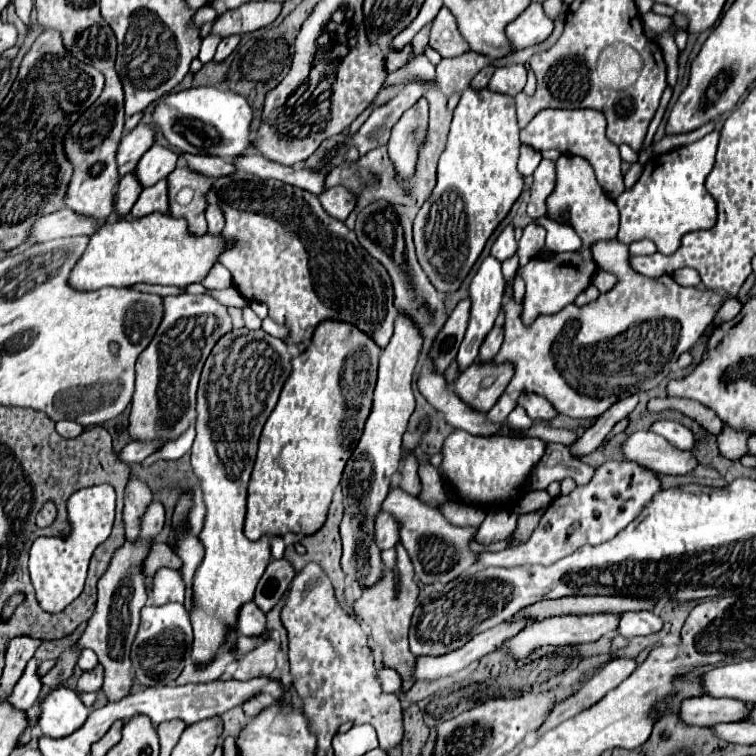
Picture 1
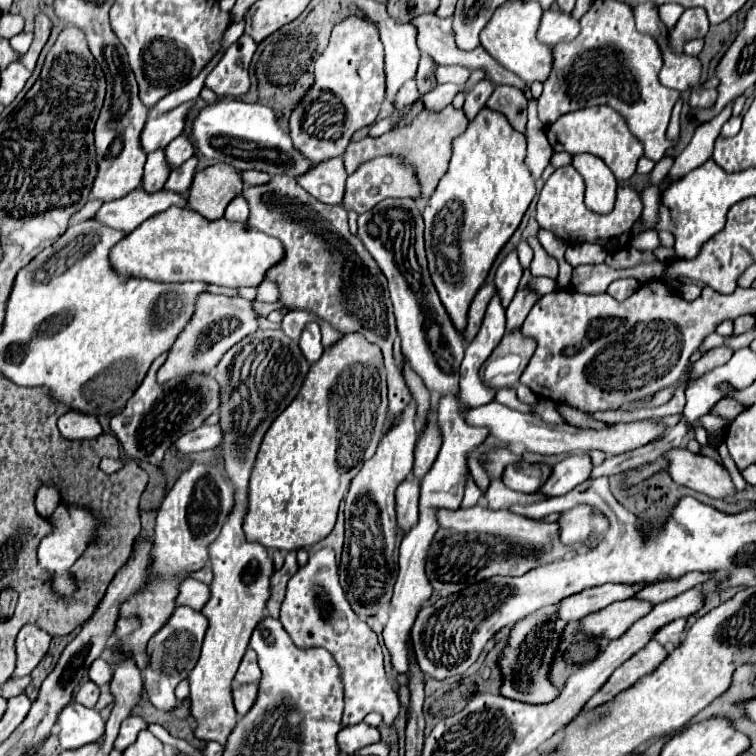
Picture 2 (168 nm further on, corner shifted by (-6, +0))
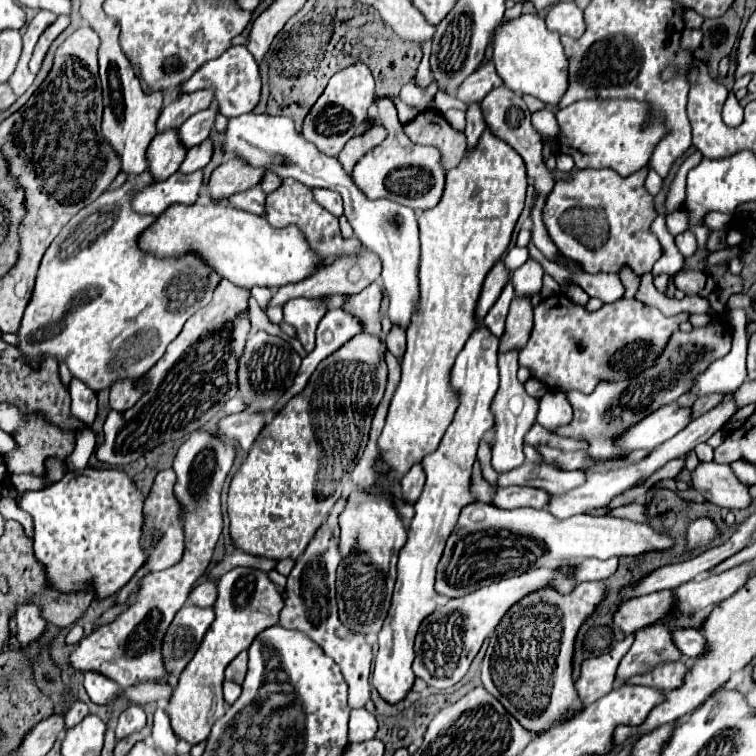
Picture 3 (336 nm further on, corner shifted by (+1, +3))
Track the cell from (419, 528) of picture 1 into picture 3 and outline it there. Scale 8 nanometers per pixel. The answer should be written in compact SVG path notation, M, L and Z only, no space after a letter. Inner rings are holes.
M473 502L461 510L459 524L447 540L443 558L437 566L435 590L447 598L457 598L531 568L553 568L567 560L577 562L583 558L607 560L611 556L641 556L673 546L675 542L671 536L655 532L649 524L637 524L623 518L577 514L567 520L557 520L547 510L503 510L491 504Z

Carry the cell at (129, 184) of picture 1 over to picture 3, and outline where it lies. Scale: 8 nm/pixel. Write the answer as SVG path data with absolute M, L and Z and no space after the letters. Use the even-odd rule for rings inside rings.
M169 128L157 134L149 146L147 160L151 174L161 182L179 170L181 160L185 158L187 148L181 148L181 140L177 140L177 130Z

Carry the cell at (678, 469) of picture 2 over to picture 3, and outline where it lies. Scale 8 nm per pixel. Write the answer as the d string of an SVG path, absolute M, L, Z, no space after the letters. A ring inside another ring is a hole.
M703 462L697 466L697 470L691 474L695 490L703 494L705 500L729 508L729 510L741 510L751 504L749 486L739 482L739 478L733 474L733 470L725 464L717 462Z

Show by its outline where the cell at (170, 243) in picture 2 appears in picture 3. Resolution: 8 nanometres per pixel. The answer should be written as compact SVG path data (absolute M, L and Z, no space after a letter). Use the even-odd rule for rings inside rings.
M213 202L205 206L171 206L157 218L145 236L141 236L139 244L157 256L181 256L191 250L203 256L213 270L241 288L281 288L309 278L321 264L321 258L309 250L309 244L297 226L271 228L263 216Z

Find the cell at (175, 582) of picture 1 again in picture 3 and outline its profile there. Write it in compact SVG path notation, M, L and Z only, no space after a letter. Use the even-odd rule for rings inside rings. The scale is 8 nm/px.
M211 580L197 584L189 594L189 604L195 606L213 606L215 600L217 600L217 586Z

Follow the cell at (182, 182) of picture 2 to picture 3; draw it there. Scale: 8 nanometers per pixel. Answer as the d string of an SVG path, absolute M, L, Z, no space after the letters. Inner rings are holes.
M207 138L205 142L189 148L187 158L183 160L179 172L187 172L187 174L189 174L189 172L195 172L195 170L199 170L199 168L205 168L205 166L209 164L211 156L213 156L213 140Z

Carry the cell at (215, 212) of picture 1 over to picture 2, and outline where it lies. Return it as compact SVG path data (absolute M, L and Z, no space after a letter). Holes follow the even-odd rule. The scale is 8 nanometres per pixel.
M236 195L236 199L232 199L232 203L228 203L224 217L228 221L246 221L248 219L246 199L240 199L240 195Z

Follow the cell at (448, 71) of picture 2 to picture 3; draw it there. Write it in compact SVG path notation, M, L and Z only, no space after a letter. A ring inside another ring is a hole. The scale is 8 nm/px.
M439 92L439 94L435 94L435 102L437 102L437 108L441 110L441 112L445 112L450 108L457 108L462 111L466 111L468 105L463 103L462 101L457 101L451 96L447 96L447 94L443 94L443 92Z

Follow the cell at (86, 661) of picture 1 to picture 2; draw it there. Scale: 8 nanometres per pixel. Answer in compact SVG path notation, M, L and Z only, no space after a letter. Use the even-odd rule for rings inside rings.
M96 659L92 665L90 665L90 669L88 669L88 675L90 675L90 679L96 683L96 685L106 685L110 679L112 679L112 667L110 667L110 663L106 661L106 659Z

